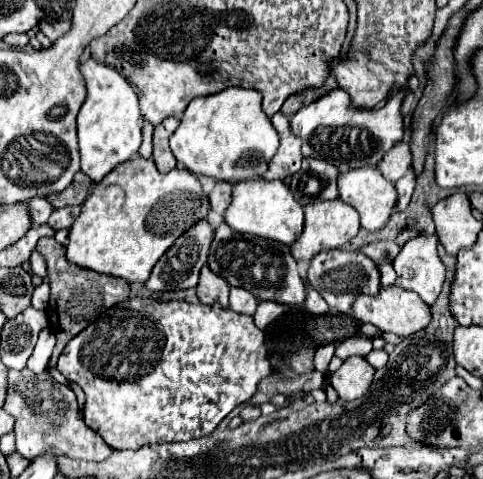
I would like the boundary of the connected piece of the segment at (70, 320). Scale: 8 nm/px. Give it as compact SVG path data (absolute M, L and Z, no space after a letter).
M44 237L38 245L38 253L46 259L48 265L48 277L50 277L50 303L48 303L48 317L50 317L50 327L56 335L56 347L54 353L48 361L48 369L56 367L58 355L66 347L66 343L76 337L82 329L88 327L100 313L110 309L112 305L124 301L130 297L130 285L128 281L124 283L120 277L108 277L100 273L92 273L88 269L80 269L78 265L72 265L66 261L64 245L56 243L54 237Z

